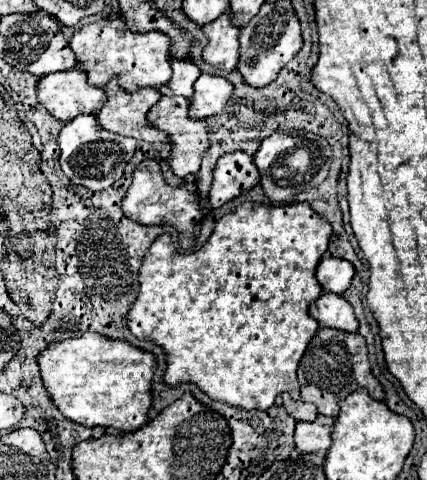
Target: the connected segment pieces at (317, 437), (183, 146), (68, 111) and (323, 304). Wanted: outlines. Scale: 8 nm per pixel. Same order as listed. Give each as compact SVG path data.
M318 416L314 422L298 422L296 424L296 450L308 454L326 454L332 446L332 424L336 420L328 416Z
M162 96L158 104L154 104L150 108L148 114L148 122L160 130L164 130L166 134L170 134L170 142L172 142L172 170L176 176L184 178L188 174L196 174L200 170L204 152L208 150L208 126L204 118L196 118L192 120L188 116L188 104L190 100L184 100L184 96Z
M80 68L46 74L38 82L38 100L62 122L70 122L80 114L96 114L108 96L104 96L102 88L88 86L86 82Z
M324 292L312 306L310 316L320 324L344 332L358 332L358 320L354 316L354 308L340 294Z

